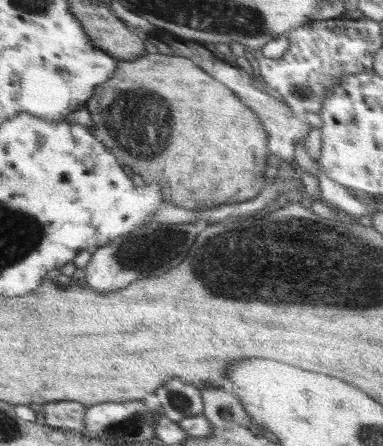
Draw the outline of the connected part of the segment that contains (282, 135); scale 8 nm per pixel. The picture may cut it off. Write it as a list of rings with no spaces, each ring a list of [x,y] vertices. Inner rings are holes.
[[[161,30],[156,32],[155,39],[159,40],[155,45],[159,53],[170,56],[183,56],[187,59],[191,59],[191,61],[197,63],[203,71],[207,71],[211,77],[215,77],[217,81],[221,81],[221,83],[225,83],[229,89],[233,89],[241,102],[251,108],[251,110],[259,116],[259,120],[261,120],[261,124],[263,124],[263,130],[267,130],[267,134],[269,134],[269,139],[267,139],[269,153],[277,155],[282,160],[287,160],[290,163],[295,159],[295,145],[297,145],[297,143],[303,145],[305,137],[309,135],[309,131],[313,128],[307,120],[302,116],[296,115],[294,111],[291,111],[284,101],[271,96],[266,90],[257,88],[257,86],[251,82],[251,77],[249,77],[249,74],[247,74],[245,70],[241,71],[241,69],[235,69],[235,67],[231,67],[231,64],[223,60],[219,61],[219,58],[215,56],[213,52],[209,51],[209,49],[205,49],[205,47],[201,47],[204,43],[191,39],[183,40],[171,32],[167,33],[167,31]]]

